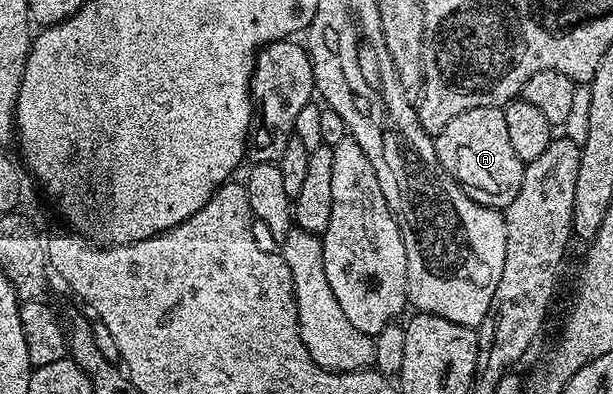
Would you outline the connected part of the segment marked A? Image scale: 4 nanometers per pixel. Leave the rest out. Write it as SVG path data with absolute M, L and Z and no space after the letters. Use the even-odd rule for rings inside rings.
M471 108L458 118L450 118L442 130L435 133L436 157L441 166L457 180L474 202L478 202L487 208L508 208L514 198L518 198L518 190L522 190L522 178L524 177L525 161L518 158L514 146L510 143L510 133L506 130L506 118L503 108Z

